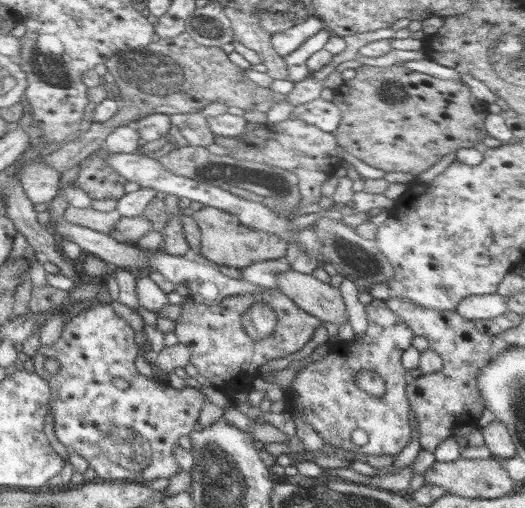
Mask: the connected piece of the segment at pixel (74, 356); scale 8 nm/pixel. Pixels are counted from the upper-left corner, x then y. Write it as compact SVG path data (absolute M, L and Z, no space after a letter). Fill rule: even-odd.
M95 301L71 313L69 319L63 326L62 332L58 336L58 340L54 340L50 346L40 346L30 359L34 366L34 372L48 382L50 389L48 408L52 408L54 436L56 440L64 447L68 446L74 453L80 455L88 463L88 468L95 471L95 477L102 479L104 482L124 479L128 483L133 481L133 483L142 483L144 485L149 484L156 478L166 478L168 480L170 476L178 473L180 468L171 456L171 451L178 446L178 439L181 436L187 436L193 431L194 423L198 421L202 403L206 401L206 396L192 387L185 386L181 389L176 389L166 382L154 381L141 375L134 366L134 358L138 356L140 350L136 346L136 343L134 343L133 334L134 332L130 325L114 313L110 304L101 304ZM46 358L54 358L54 360L60 364L58 365L58 371L56 371L54 375L50 375L50 373L46 373L46 370L44 370L44 360L46 360Z

